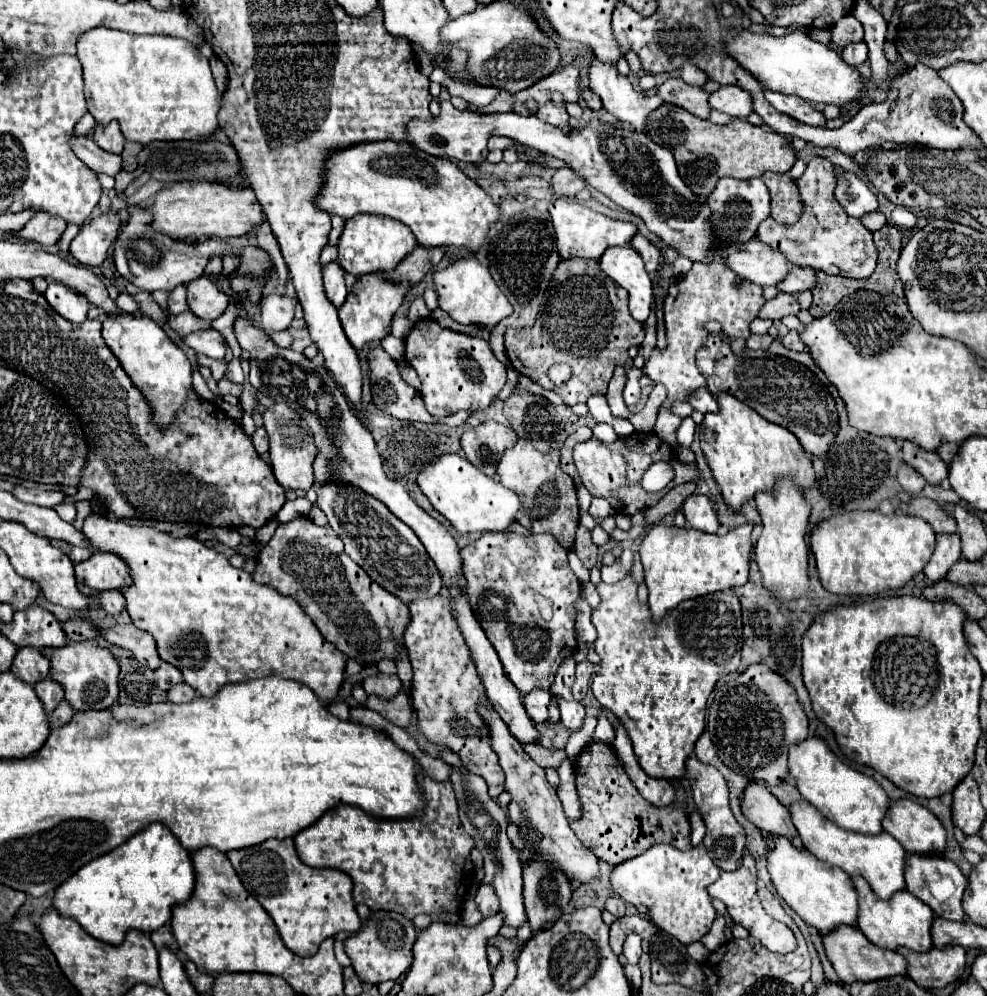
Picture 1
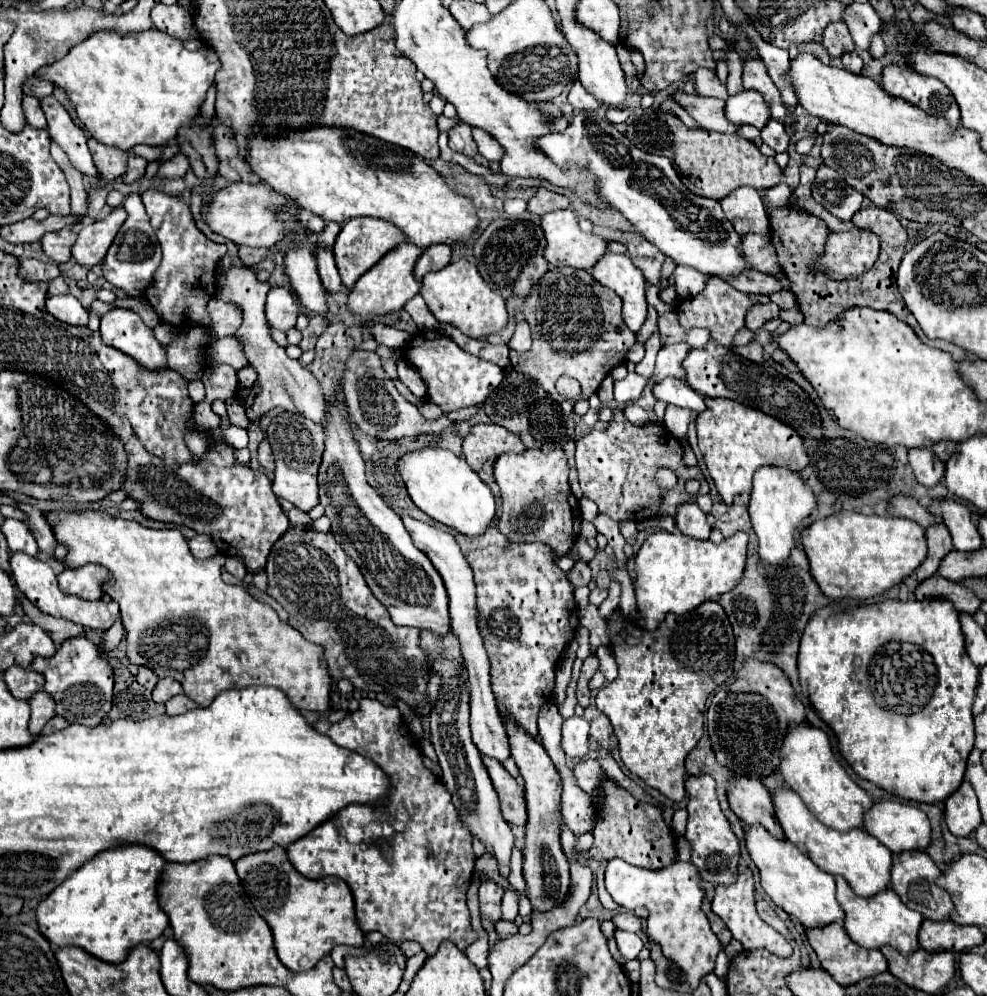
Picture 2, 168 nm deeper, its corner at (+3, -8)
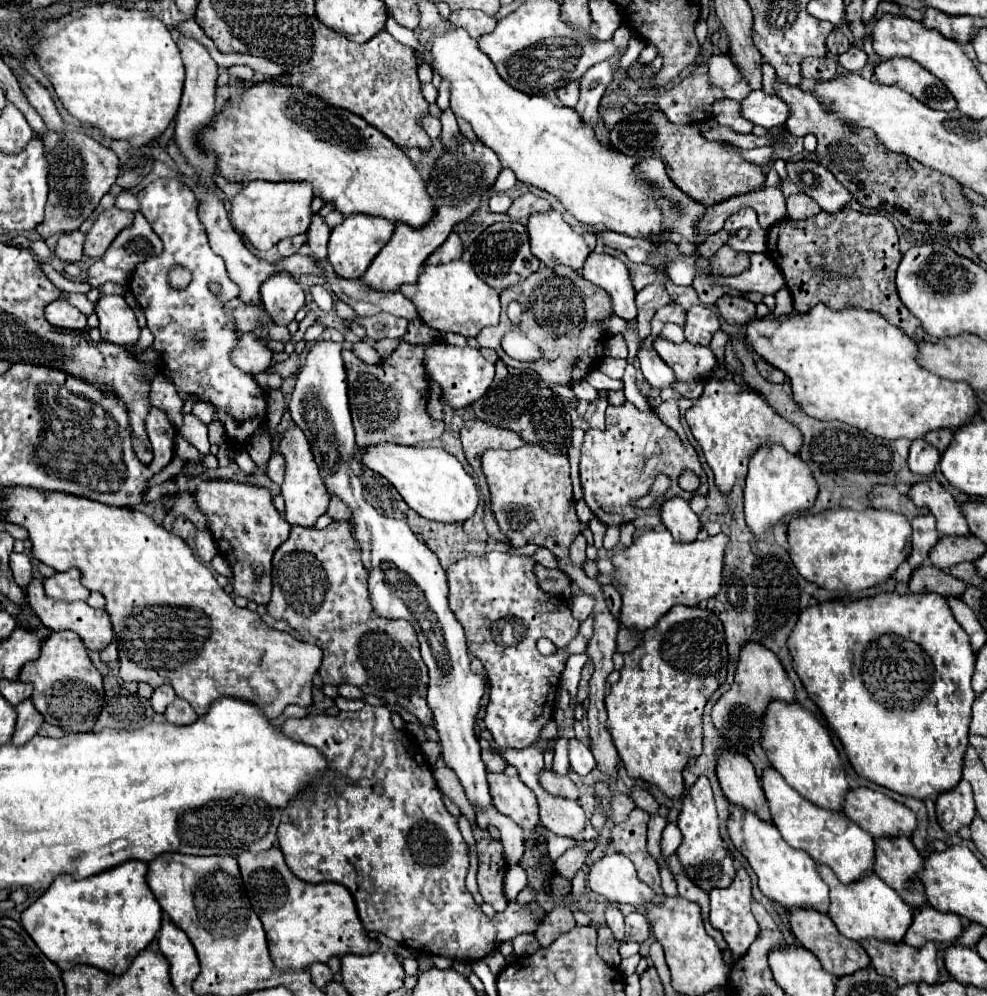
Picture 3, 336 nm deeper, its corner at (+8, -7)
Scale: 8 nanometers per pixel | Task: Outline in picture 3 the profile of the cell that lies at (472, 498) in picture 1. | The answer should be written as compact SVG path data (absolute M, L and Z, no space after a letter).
M392 443L370 445L362 451L360 463L386 477L408 503L408 507L424 519L440 523L464 523L478 507L478 489L474 479L464 471L462 463L444 449L402 447Z

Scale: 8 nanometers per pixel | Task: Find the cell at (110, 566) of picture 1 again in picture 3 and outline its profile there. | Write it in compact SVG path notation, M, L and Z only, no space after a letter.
M68 569L64 573L54 573L42 581L46 597L62 601L86 601L90 591L80 583L80 571Z

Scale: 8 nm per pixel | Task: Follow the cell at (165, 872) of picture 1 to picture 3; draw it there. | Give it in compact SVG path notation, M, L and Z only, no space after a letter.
M126 861L82 881L62 875L40 899L24 909L20 923L58 969L92 965L120 975L160 931L162 909L146 885L146 871L144 861Z

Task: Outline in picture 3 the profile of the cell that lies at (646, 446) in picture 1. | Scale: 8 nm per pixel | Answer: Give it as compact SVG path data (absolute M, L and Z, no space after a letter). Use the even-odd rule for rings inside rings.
M632 403L624 405L610 405L606 411L606 429L588 429L586 439L582 445L582 459L580 459L580 481L584 491L584 501L592 509L592 513L606 525L622 525L634 521L642 515L658 515L660 503L672 497L682 497L686 501L692 499L694 493L686 493L678 487L678 477L684 469L696 471L702 485L696 491L698 495L708 493L706 473L700 465L696 449L678 439L678 435L662 423L662 419L650 409L648 413L640 411ZM664 473L670 477L670 489L656 499L656 507L638 509L632 505L634 499L640 499L650 493L654 479Z

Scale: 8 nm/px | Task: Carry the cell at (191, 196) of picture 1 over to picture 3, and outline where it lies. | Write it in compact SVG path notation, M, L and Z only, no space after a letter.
M252 181L244 185L244 189L232 201L232 225L240 231L254 249L268 251L278 241L286 237L294 237L298 233L306 233L312 219L312 203L314 193L310 185L300 183L264 183Z

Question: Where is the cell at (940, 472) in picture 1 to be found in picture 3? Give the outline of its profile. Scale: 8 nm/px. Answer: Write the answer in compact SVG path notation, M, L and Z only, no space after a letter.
M916 439L910 447L910 455L908 455L908 467L912 469L912 473L916 475L932 475L936 465L940 463L940 453L934 445L930 445L924 439Z

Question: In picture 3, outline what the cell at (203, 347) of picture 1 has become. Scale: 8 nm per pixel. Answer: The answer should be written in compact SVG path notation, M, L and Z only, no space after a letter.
M244 333L242 339L236 345L236 351L232 353L232 361L242 371L258 375L258 373L270 369L270 365L272 365L272 351L254 333Z

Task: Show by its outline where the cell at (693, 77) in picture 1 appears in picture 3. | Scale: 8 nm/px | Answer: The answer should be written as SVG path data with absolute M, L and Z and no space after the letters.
M712 55L708 59L708 69L712 85L724 89L728 99L744 101L744 97L748 97L748 93L752 91L744 77L740 77L740 71L732 65L728 55Z

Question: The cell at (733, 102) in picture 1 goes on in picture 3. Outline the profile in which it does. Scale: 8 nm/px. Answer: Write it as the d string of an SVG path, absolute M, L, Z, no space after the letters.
M752 91L740 105L742 105L742 117L766 129L780 127L790 117L790 109L780 97L768 95L764 91Z

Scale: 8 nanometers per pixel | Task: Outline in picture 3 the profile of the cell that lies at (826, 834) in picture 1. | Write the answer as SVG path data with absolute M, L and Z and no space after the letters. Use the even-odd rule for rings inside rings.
M766 767L762 771L760 781L762 781L762 789L766 793L766 799L770 803L772 821L788 845L806 851L816 863L828 865L842 883L854 883L856 877L862 877L864 873L872 871L874 839L870 833L866 833L860 825L850 821L844 813L822 809L822 807L810 803L808 799L804 799L798 791L794 791L784 781L784 777L774 767ZM840 825L846 825L846 829L842 833L840 833Z

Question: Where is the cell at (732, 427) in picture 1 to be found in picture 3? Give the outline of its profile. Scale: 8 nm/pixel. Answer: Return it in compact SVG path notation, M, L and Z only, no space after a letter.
M732 377L708 379L704 385L704 393L686 411L686 423L694 439L698 441L708 465L712 467L716 485L722 493L732 491L736 483L742 483L746 479L748 459L762 445L780 443L788 449L788 453L798 453L802 445L800 429L780 417L760 393L742 389L732 381Z

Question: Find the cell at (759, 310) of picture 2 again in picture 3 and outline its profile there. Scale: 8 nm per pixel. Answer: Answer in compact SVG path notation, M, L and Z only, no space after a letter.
M724 295L714 303L714 307L722 315L722 319L730 325L744 325L750 319L754 319L754 315L756 315L756 305L746 301L744 297Z

